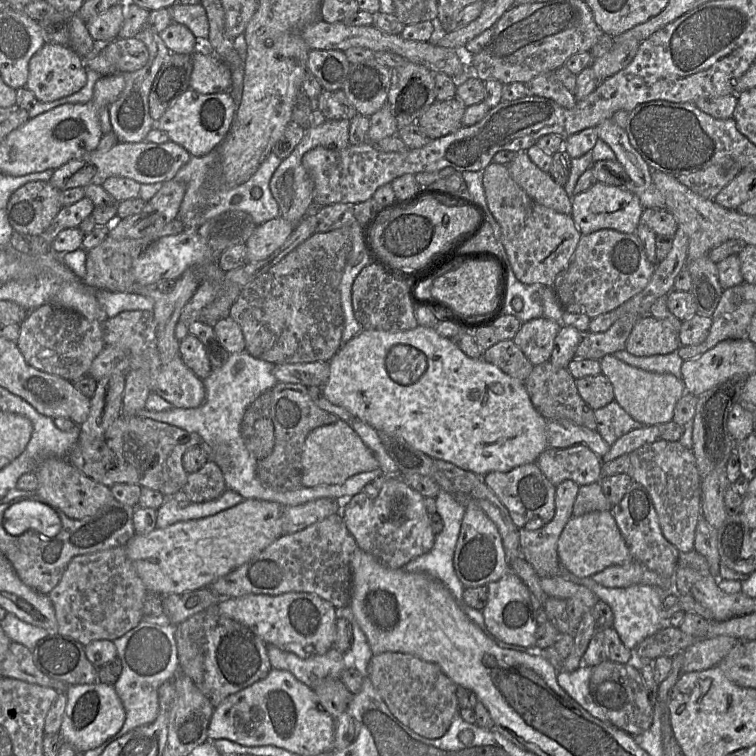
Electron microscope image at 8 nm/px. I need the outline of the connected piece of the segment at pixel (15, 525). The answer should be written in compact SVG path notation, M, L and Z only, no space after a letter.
M20 500L4 512L3 527L13 536L33 531L41 538L53 538L61 530L56 512L40 500Z

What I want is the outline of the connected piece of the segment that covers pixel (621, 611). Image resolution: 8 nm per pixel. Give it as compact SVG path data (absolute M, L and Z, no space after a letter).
M561 567L560 576L587 587L596 597L607 603L613 611L613 628L618 633L623 644L634 651L640 642L660 631L666 624L663 619L663 605L656 588L646 584L636 584L626 588L610 588L600 585L591 577L579 578Z

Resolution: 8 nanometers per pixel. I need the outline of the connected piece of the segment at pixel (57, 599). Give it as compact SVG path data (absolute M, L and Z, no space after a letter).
M125 546L77 555L69 562L59 583L47 595L58 623L58 634L70 636L83 646L96 640L114 641L135 628L143 618L147 589L126 555Z

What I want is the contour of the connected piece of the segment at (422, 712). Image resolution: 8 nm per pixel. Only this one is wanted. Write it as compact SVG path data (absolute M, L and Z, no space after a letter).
M384 652L371 657L367 676L391 714L422 737L441 738L459 715L460 706L456 696L458 686L437 664L410 654Z

